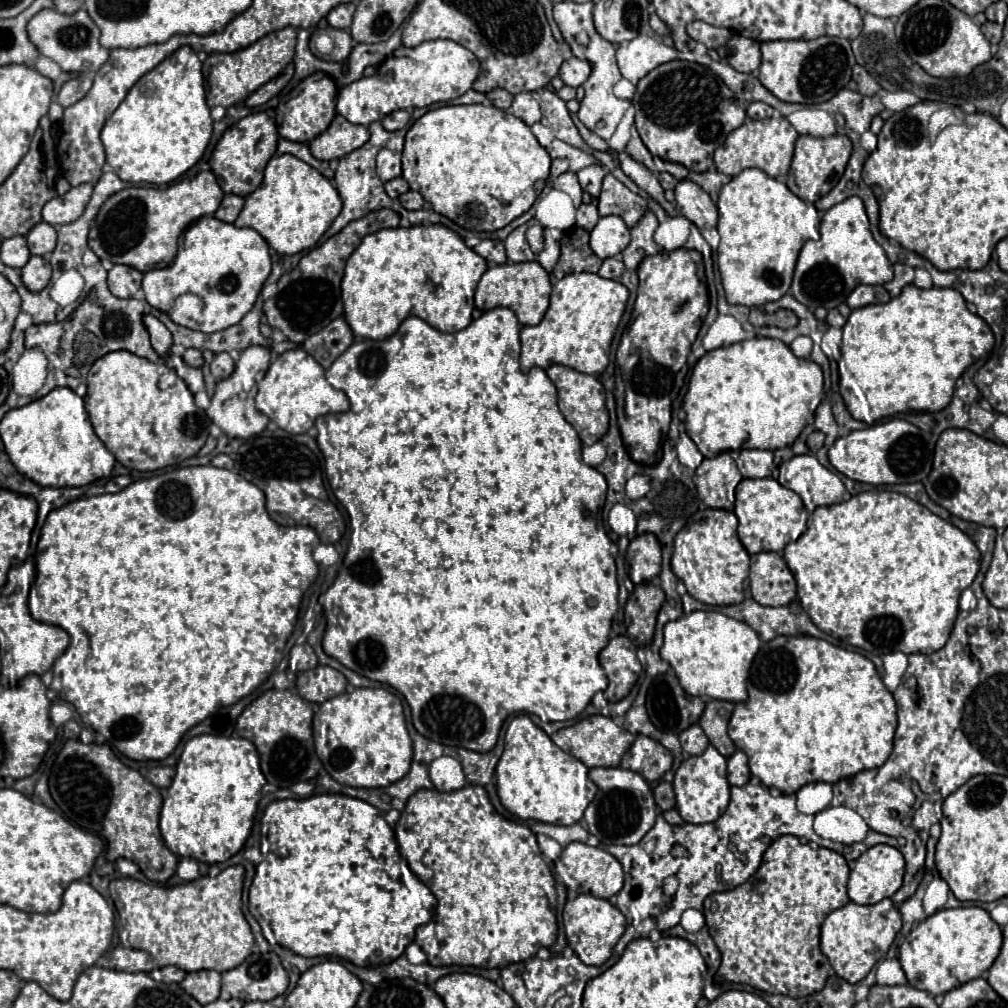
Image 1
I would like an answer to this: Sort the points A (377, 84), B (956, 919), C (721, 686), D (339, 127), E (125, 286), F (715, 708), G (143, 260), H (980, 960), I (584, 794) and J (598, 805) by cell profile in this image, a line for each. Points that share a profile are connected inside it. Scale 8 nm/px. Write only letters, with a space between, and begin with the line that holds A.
A
B H
C
D
E
F
G
I
J

